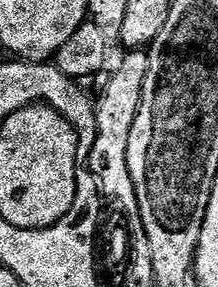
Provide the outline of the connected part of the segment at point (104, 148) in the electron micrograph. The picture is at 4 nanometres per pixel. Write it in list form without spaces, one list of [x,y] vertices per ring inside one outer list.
[[[130,49],[125,52],[122,64],[114,71],[114,76],[106,83],[102,96],[96,99],[94,120],[98,126],[94,148],[88,151],[90,170],[99,188],[126,187],[130,181],[128,173],[128,137],[132,133],[132,125],[138,116],[140,101],[144,93],[144,77],[148,77],[149,54],[142,49]]]

